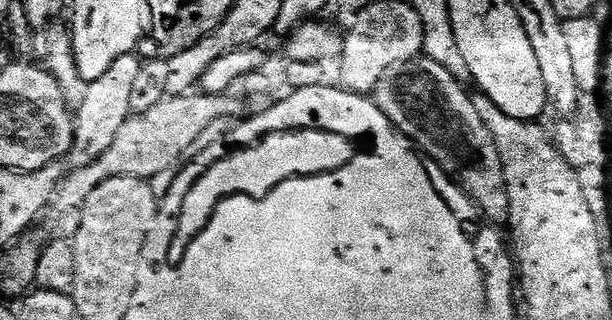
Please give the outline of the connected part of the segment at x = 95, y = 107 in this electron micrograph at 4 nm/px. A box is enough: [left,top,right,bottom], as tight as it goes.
[68,53,143,169]

